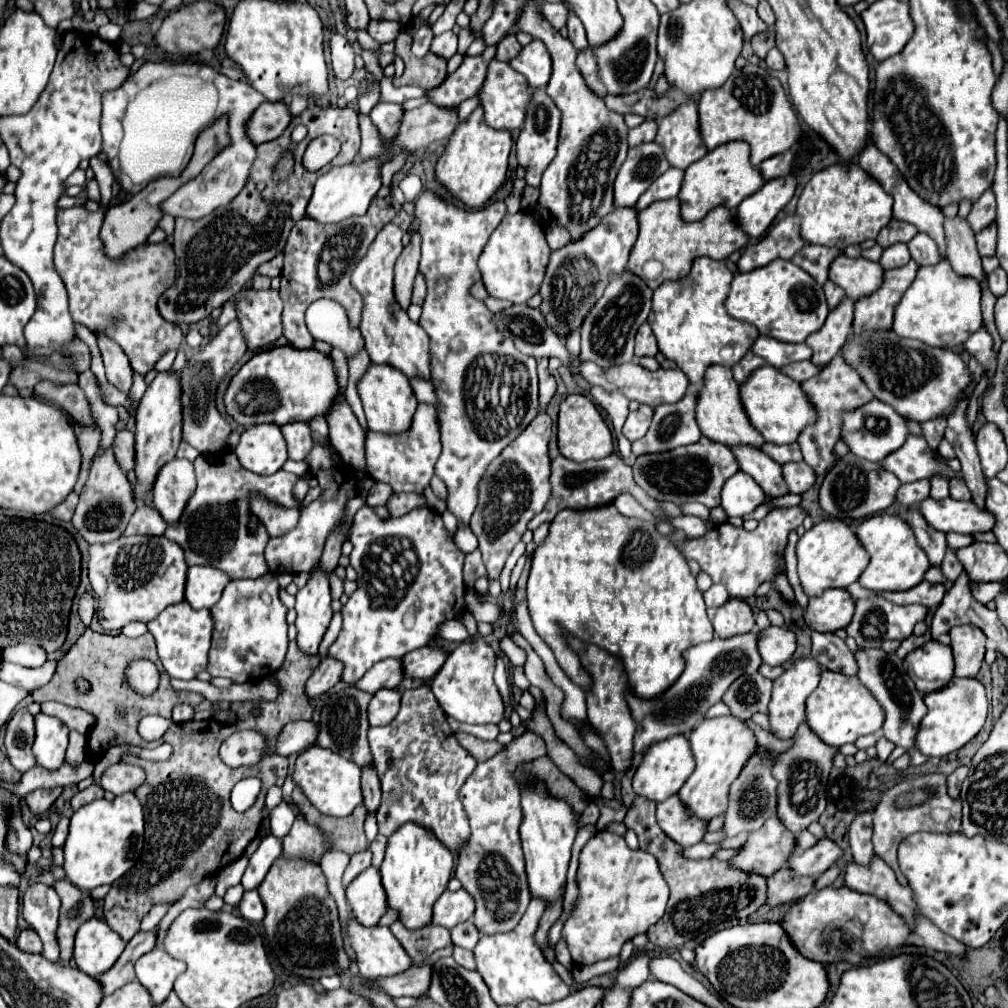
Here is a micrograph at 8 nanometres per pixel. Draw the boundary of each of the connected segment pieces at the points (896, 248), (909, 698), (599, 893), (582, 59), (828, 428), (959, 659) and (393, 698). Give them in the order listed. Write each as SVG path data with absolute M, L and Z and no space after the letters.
M894 243L890 245L888 249L884 249L882 257L880 257L880 265L884 269L896 269L896 267L902 267L910 261L910 255L908 255L908 247L906 243Z
M858 649L856 661L858 661L858 679L868 687L872 695L876 695L876 701L880 703L880 707L884 707L882 709L884 737L890 739L896 747L906 749L912 755L912 765L922 765L926 761L926 755L912 751L912 739L916 735L920 719L926 715L926 707L922 701L924 695L920 695L920 691L914 687L912 679L906 675L902 667L902 661L896 659L894 653L884 653L882 649Z
M596 833L588 839L580 853L576 883L578 899L562 927L562 939L566 941L576 965L590 965L600 959L618 957L626 941L630 941L634 935L648 933L648 929L662 919L668 901L668 885L660 873L656 857L642 849L630 849L624 837L616 833Z
M580 51L578 53L578 59L576 59L576 67L582 71L582 77L586 81L586 85L600 85L598 77L596 77L596 61L594 61L594 55L592 51Z
M842 351L818 375L810 377L808 381L802 381L800 385L802 385L802 391L806 393L810 405L816 411L816 421L802 429L802 433L798 437L798 445L802 449L804 461L816 471L816 475L824 475L830 469L830 465L834 463L832 447L840 439L840 411L860 407L860 405L868 403L868 399L872 399L874 395L872 395L872 391L868 391L866 383L860 379L860 375L854 371L854 367L846 363Z
M952 627L952 651L956 661L956 677L974 677L980 671L982 659L984 659L984 643L986 637L978 627Z
M380 689L368 707L370 725L388 725L399 712L401 693L396 689Z

